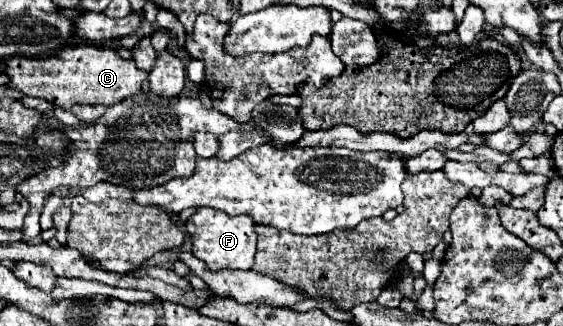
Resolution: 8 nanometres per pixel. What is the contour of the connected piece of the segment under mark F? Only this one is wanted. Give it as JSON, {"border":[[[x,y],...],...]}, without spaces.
{"border":[[[199,208],[187,220],[187,232],[191,234],[193,248],[191,252],[203,260],[209,270],[223,270],[223,268],[237,268],[237,270],[251,270],[253,256],[255,256],[255,224],[249,216],[227,216],[215,208]]]}

